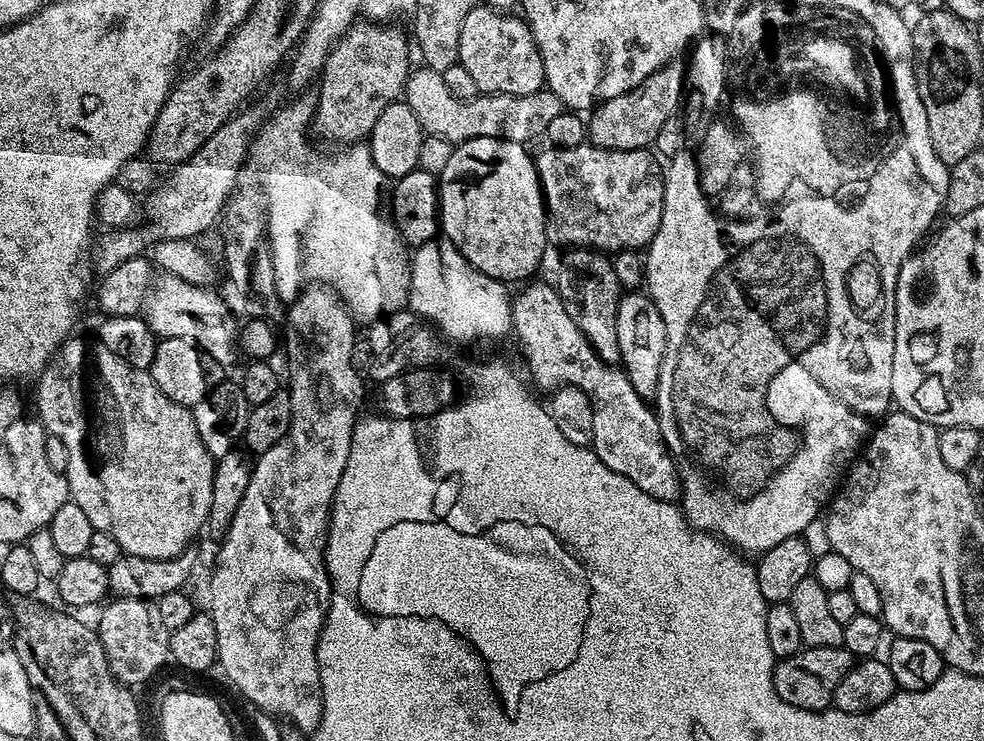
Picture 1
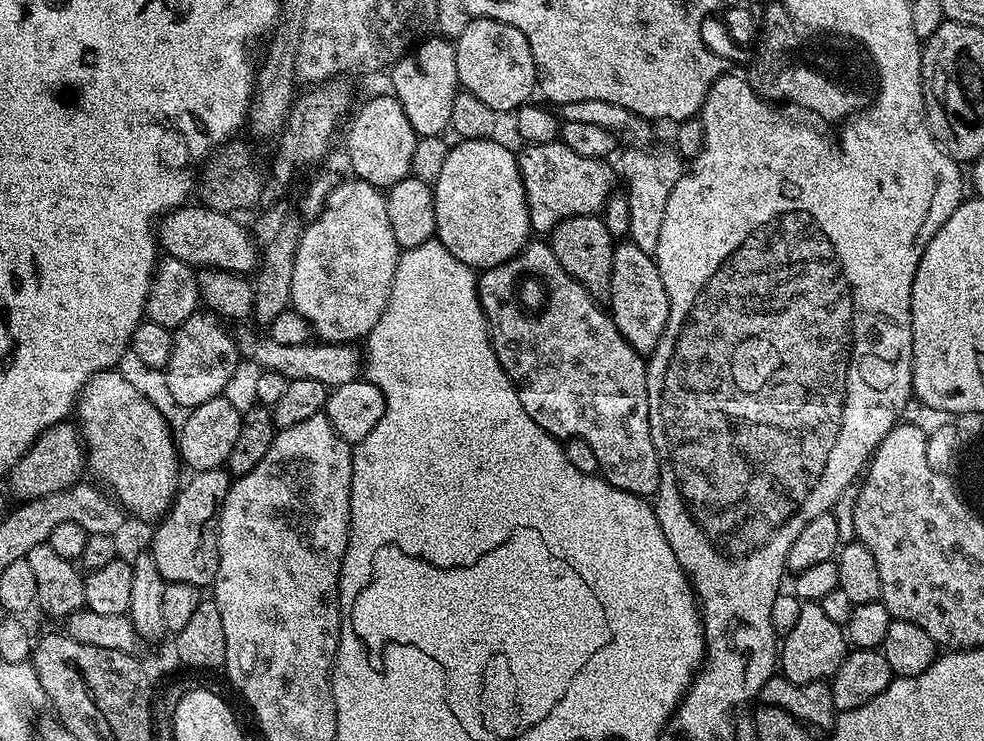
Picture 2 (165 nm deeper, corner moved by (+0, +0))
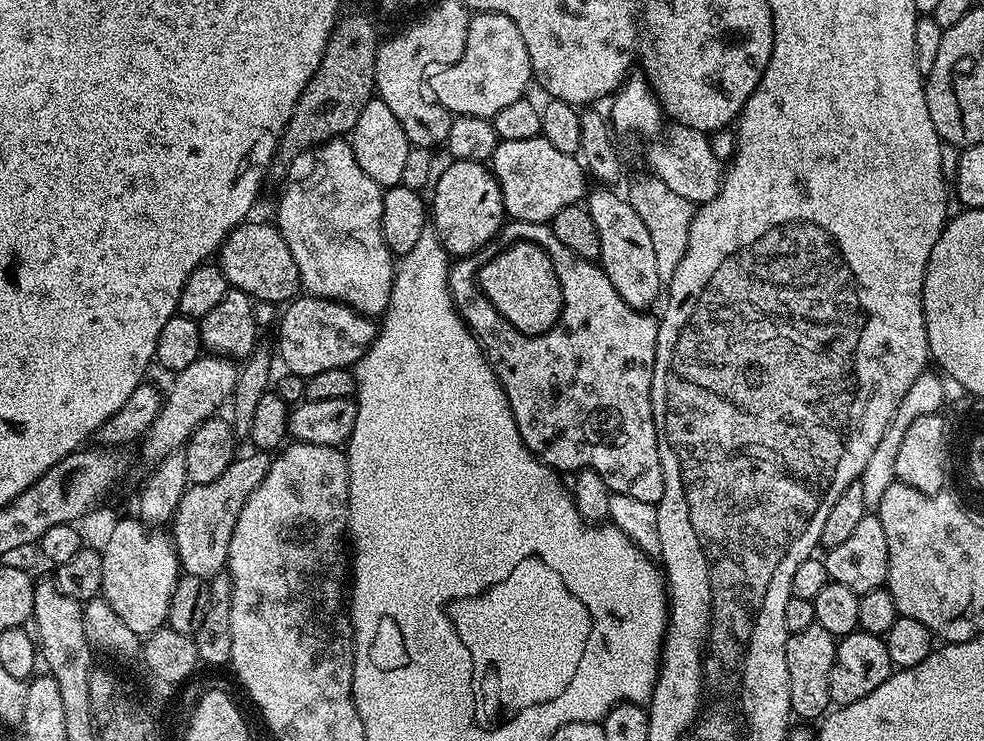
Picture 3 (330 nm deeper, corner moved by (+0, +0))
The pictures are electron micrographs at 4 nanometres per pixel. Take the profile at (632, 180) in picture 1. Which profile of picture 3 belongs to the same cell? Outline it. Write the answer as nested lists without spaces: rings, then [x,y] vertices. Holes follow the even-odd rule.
[[[544,136],[521,138],[518,142],[500,140],[490,167],[502,190],[505,213],[522,224],[548,224],[566,206],[580,204],[589,191],[586,169],[576,156],[562,154]],[[585,180],[585,181],[584,181]],[[588,183],[588,184],[587,184]]]

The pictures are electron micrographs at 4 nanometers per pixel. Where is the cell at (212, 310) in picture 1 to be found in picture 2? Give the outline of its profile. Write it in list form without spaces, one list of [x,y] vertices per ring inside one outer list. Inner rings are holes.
[[[244,328],[234,336],[236,347],[240,349],[241,357],[252,364],[257,364],[257,369],[265,372],[277,372],[282,374],[287,380],[297,380],[298,378],[314,378],[314,382],[322,382],[328,389],[337,388],[346,382],[357,379],[362,372],[362,356],[355,352],[351,343],[346,344],[329,344],[327,342],[309,342],[299,344],[298,346],[282,346],[282,342],[274,342],[272,337],[267,334],[259,336],[256,332]]]

